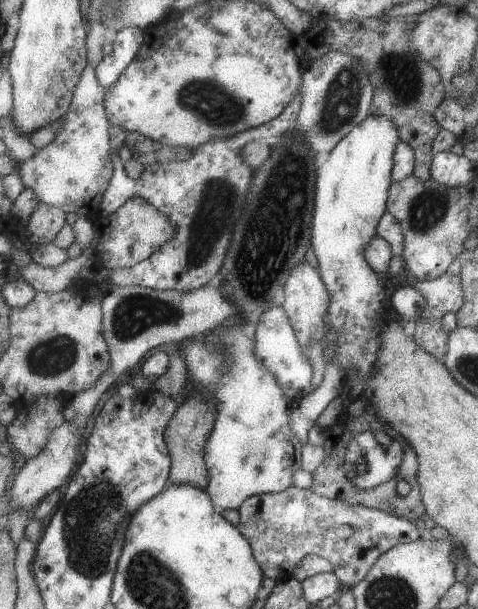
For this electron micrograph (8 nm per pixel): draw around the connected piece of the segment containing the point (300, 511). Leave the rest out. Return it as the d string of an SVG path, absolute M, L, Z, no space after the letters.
M295 486L282 493L249 497L238 511L240 531L251 542L265 577L292 578L304 557L318 554L332 563L345 588L364 581L372 566L389 549L425 536L416 527L417 521L407 517L396 517L361 504L351 505L329 499L310 489Z

